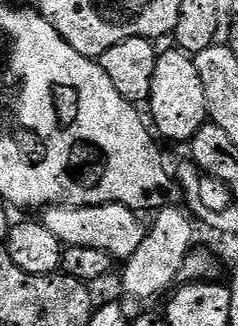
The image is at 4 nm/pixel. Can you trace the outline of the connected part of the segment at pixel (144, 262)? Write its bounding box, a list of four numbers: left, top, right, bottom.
[123,207,194,300]

